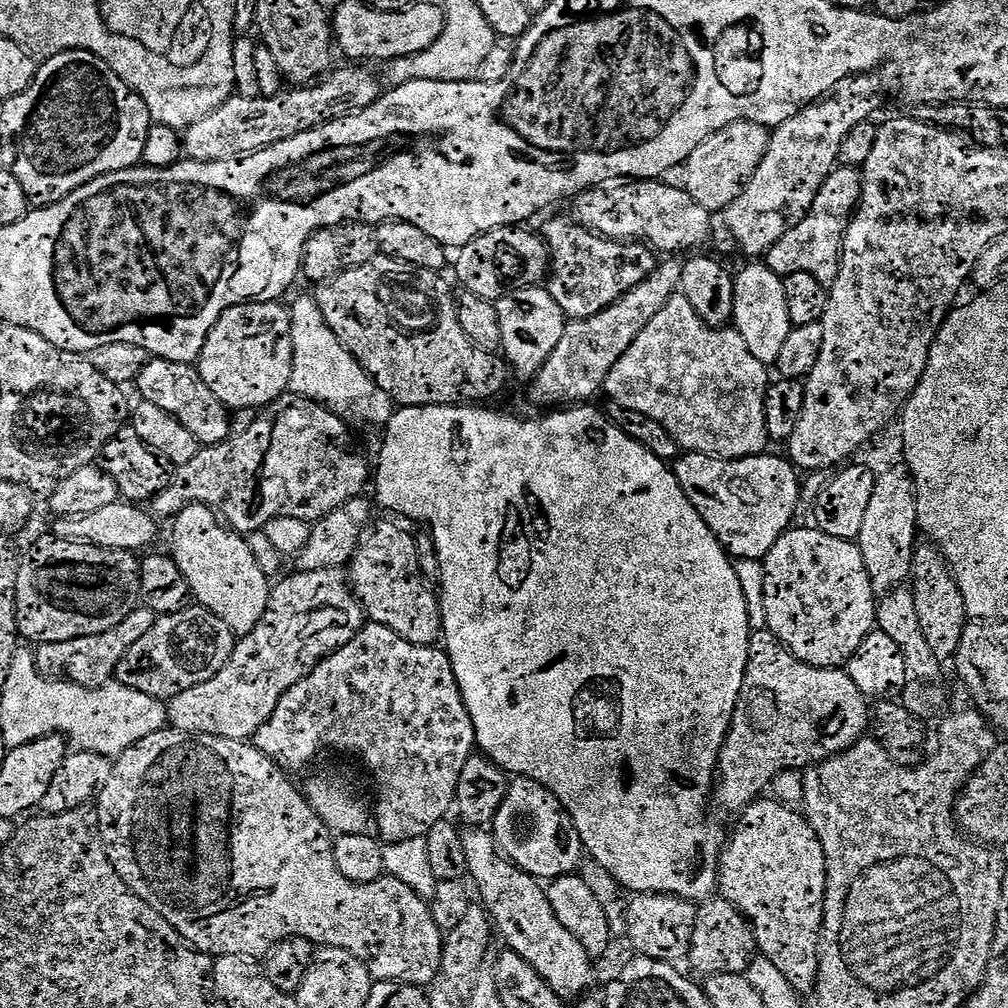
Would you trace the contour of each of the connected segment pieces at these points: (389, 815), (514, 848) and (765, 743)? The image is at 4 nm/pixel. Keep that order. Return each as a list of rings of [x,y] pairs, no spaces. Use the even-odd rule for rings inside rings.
[[[368,622],[360,629],[359,634],[352,639],[351,644],[342,646],[336,652],[331,652],[308,675],[303,676],[298,683],[290,686],[290,690],[286,690],[282,694],[282,698],[278,702],[272,717],[256,731],[254,743],[258,750],[262,750],[271,760],[276,761],[285,770],[293,770],[292,768],[300,768],[303,764],[310,763],[319,752],[349,752],[350,755],[357,756],[368,767],[368,772],[372,775],[373,782],[376,783],[374,828],[377,828],[375,831],[378,833],[379,839],[387,845],[406,842],[407,839],[426,837],[428,831],[431,830],[431,827],[436,822],[445,819],[449,815],[448,811],[450,813],[453,811],[456,803],[458,778],[462,774],[462,766],[466,766],[466,762],[474,755],[476,735],[474,734],[472,719],[464,705],[460,687],[454,678],[454,670],[452,669],[452,663],[447,651],[441,650],[436,646],[411,644],[406,642],[406,638],[394,634],[394,630],[390,630],[381,624]]]
[[[516,778],[509,783],[506,798],[498,806],[498,814],[492,819],[490,831],[496,838],[496,846],[507,859],[517,864],[524,872],[530,873],[541,882],[551,882],[560,876],[571,876],[577,871],[580,859],[585,859],[586,849],[580,841],[578,830],[562,802],[546,786],[533,780]]]
[[[753,631],[742,690],[736,703],[734,718],[730,722],[730,730],[720,751],[718,779],[714,784],[715,803],[717,800],[728,812],[743,813],[763,793],[760,792],[763,788],[773,787],[779,772],[807,770],[814,764],[829,760],[839,752],[845,752],[851,744],[858,743],[867,733],[864,732],[867,728],[869,731],[869,697],[864,696],[858,686],[854,686],[847,671],[836,666],[805,662],[789,652],[772,632]]]

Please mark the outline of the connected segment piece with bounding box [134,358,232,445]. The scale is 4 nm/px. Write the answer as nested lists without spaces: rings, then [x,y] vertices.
[[[159,358],[149,359],[142,374],[134,382],[134,388],[141,392],[139,395],[143,399],[154,402],[154,406],[162,406],[162,410],[178,418],[178,422],[182,422],[182,426],[186,426],[186,430],[190,430],[196,440],[216,445],[228,439],[232,430],[229,413],[224,404],[214,398],[214,390],[198,379],[197,369],[193,365]]]

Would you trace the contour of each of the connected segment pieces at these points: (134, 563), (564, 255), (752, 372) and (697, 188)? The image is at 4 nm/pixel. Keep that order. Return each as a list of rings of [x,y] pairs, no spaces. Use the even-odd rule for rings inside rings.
[[[48,534],[25,554],[20,569],[14,572],[16,626],[19,635],[36,646],[83,636],[103,637],[141,604],[140,560],[131,552],[57,540]]]
[[[569,216],[554,217],[542,231],[550,257],[546,287],[568,320],[585,320],[606,310],[614,301],[622,298],[622,294],[634,290],[634,286],[638,286],[658,267],[658,256],[643,242],[598,236]]]
[[[677,294],[668,299],[654,318],[650,318],[626,354],[614,362],[614,370],[610,370],[602,392],[613,404],[621,404],[626,410],[638,410],[638,414],[647,414],[662,422],[680,443],[681,449],[723,460],[741,460],[761,455],[767,449],[764,447],[770,444],[766,426],[768,372],[769,369],[750,354],[750,346],[742,342],[742,334],[735,327],[711,328],[698,318],[687,298]]]
[[[739,120],[726,126],[709,140],[699,144],[688,156],[686,167],[683,169],[684,191],[709,214],[723,213],[724,209],[730,206],[730,202],[734,202],[734,198],[742,194],[745,183],[751,180],[756,172],[758,156],[757,153],[752,153],[752,148],[763,149],[769,139],[769,129],[749,120]]]

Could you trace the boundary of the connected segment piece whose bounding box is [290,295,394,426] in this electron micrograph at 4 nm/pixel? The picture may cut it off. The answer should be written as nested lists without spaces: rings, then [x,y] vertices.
[[[300,296],[293,304],[290,304],[292,314],[292,383],[291,391],[297,396],[304,396],[307,400],[313,400],[324,405],[336,415],[356,420],[369,420],[372,424],[387,425],[388,419],[394,411],[392,397],[386,395],[372,379],[372,375],[358,363],[342,346],[340,339],[330,330],[326,318],[322,314],[318,301],[309,296]]]

